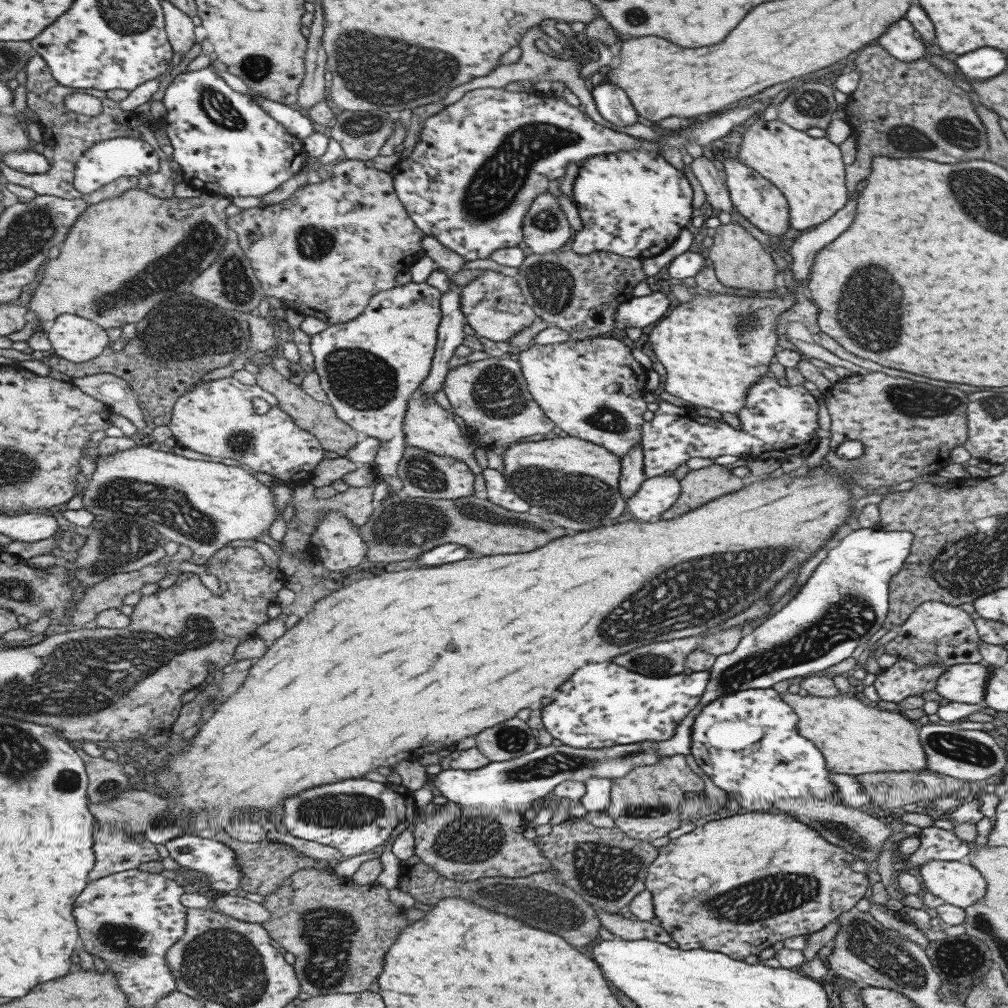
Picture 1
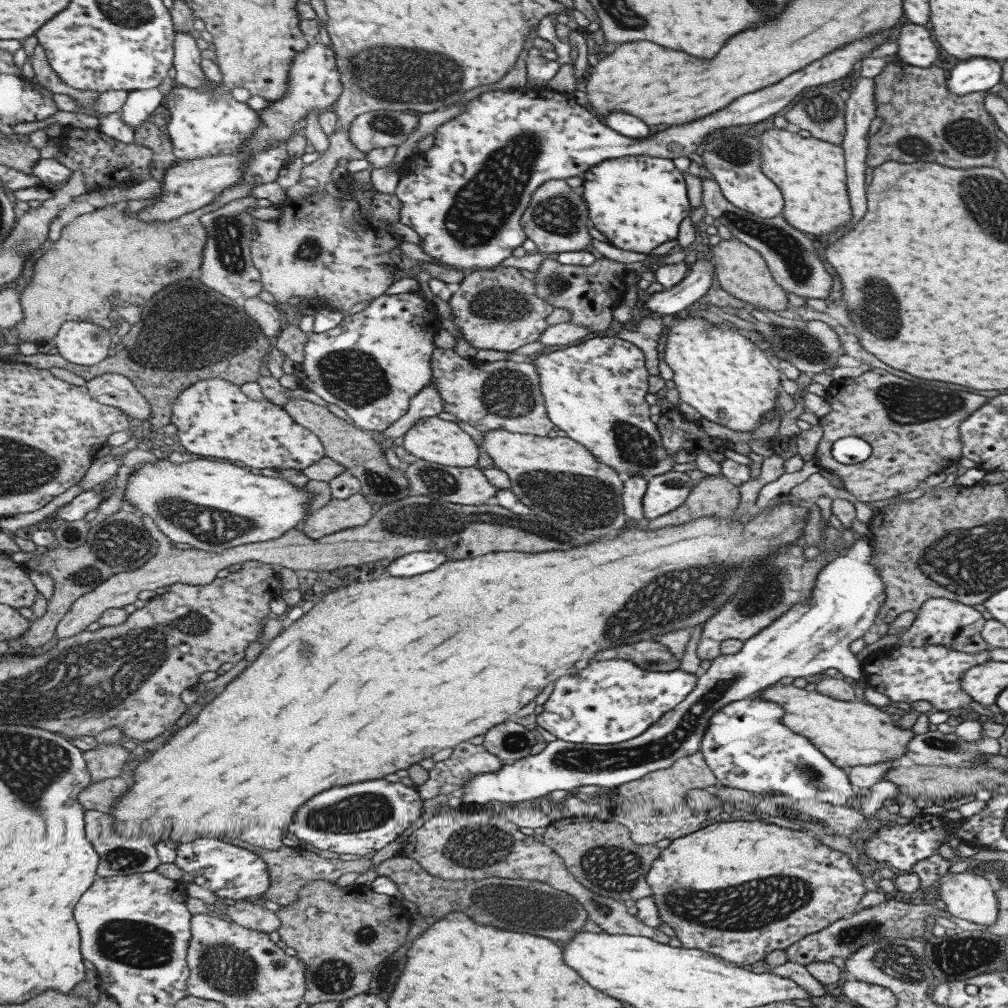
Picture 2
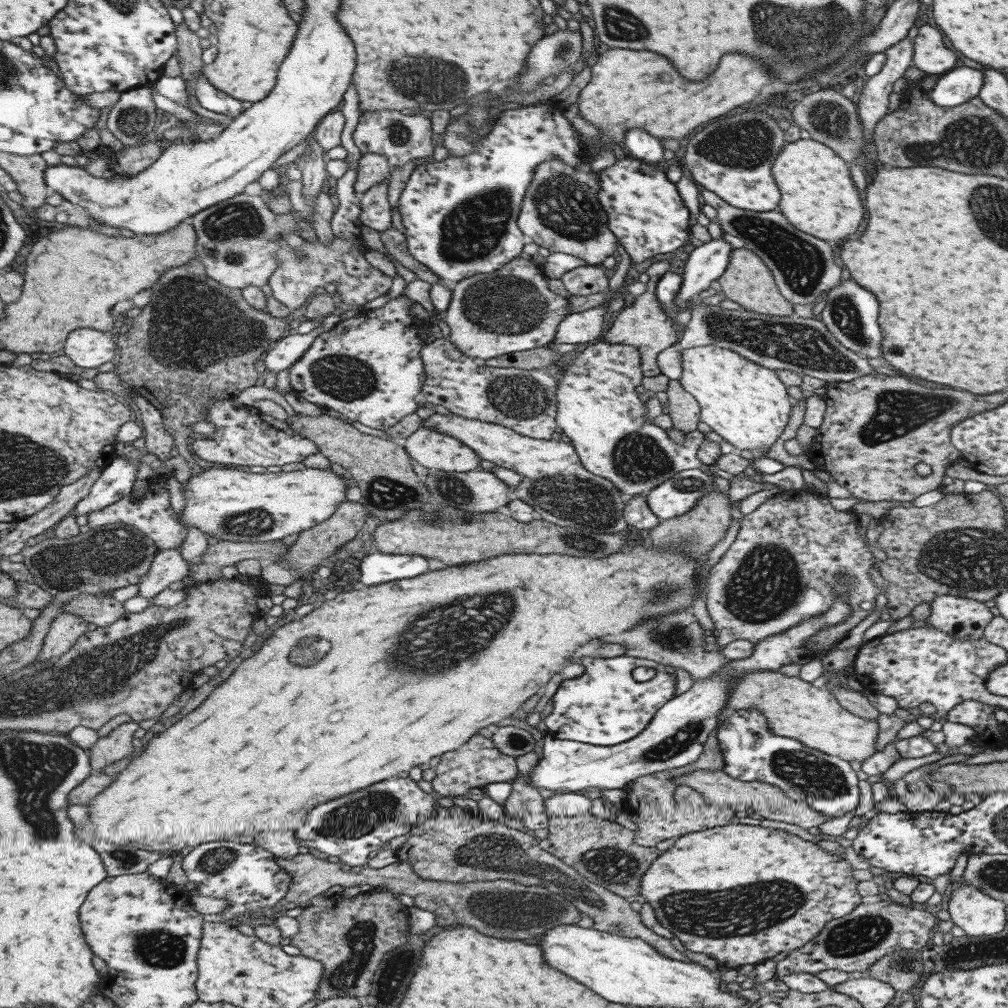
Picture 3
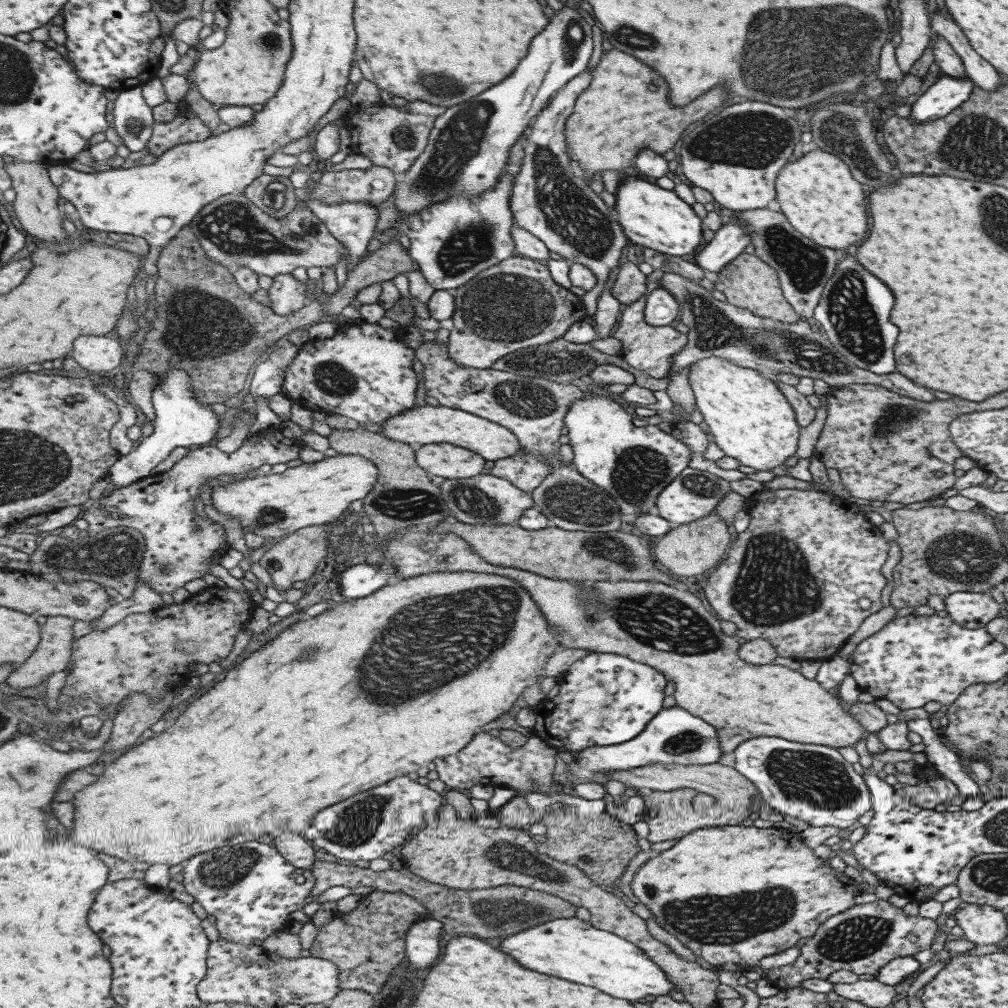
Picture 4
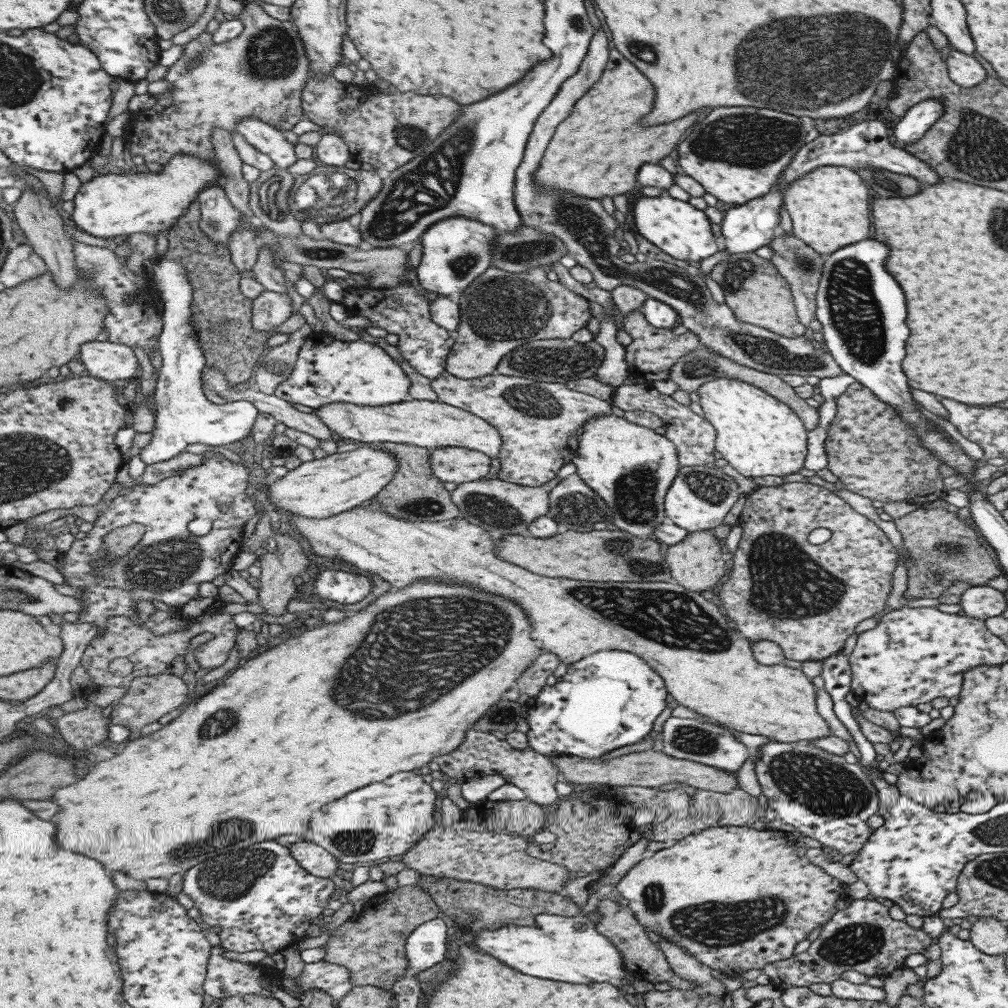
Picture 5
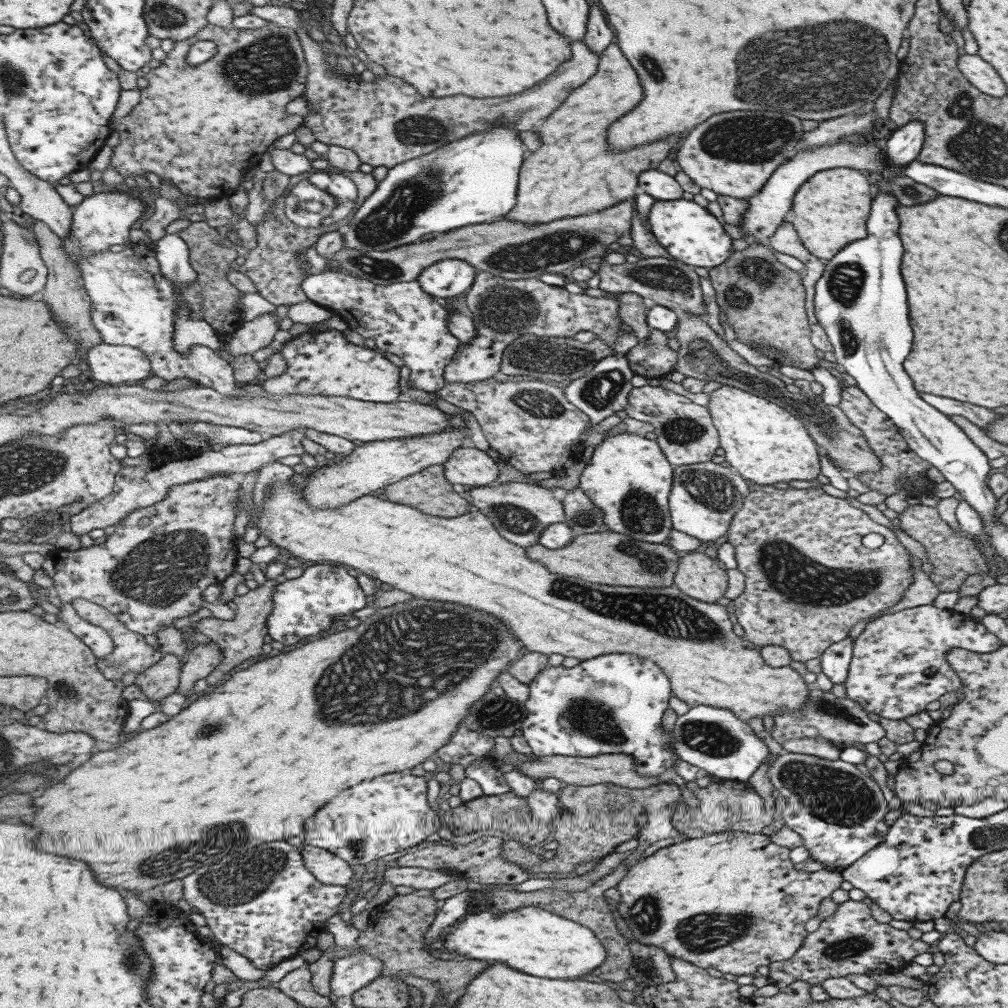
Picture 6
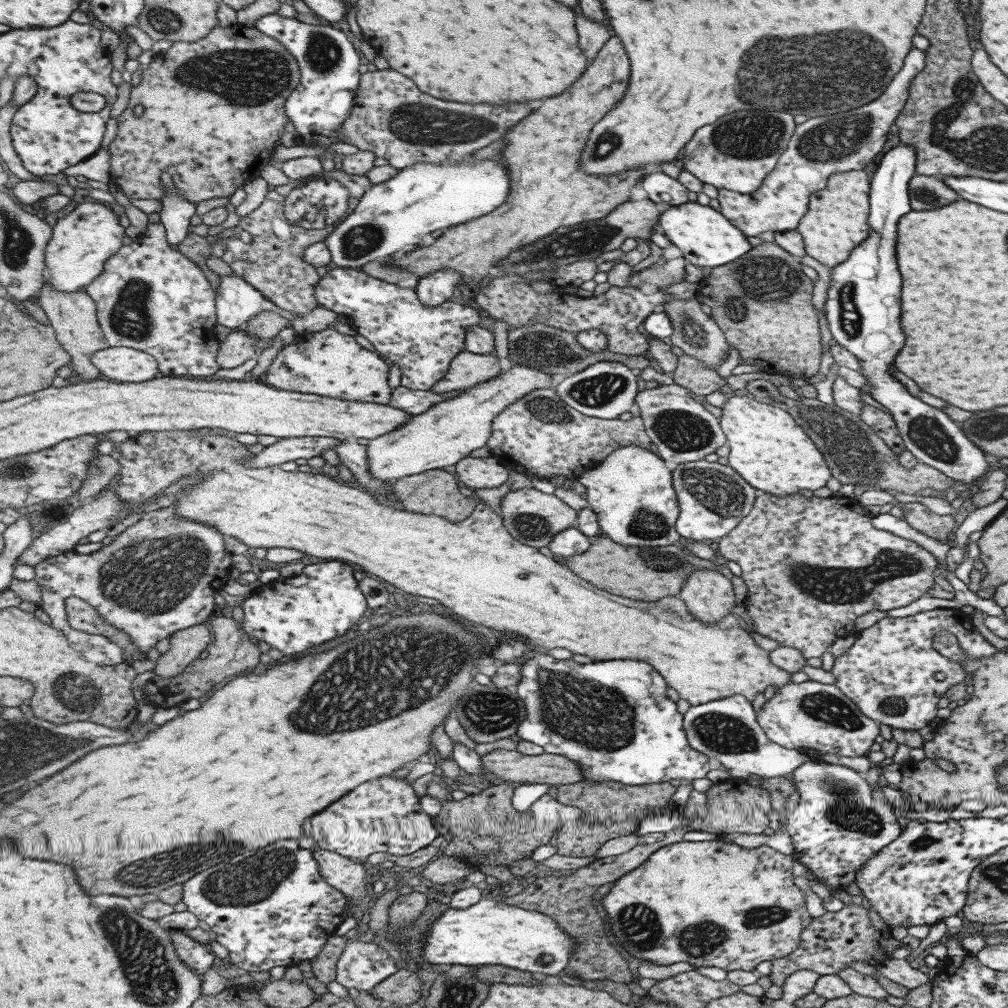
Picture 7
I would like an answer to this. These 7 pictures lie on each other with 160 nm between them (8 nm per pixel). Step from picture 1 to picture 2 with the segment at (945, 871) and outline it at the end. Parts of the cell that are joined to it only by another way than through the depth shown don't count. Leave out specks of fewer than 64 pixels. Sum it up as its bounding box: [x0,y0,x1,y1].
[938,871,998,927]

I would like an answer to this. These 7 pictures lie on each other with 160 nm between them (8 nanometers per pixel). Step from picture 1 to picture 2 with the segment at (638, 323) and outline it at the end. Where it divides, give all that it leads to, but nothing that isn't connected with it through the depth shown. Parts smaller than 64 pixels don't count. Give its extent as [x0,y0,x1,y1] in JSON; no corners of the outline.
[643,260,715,316]

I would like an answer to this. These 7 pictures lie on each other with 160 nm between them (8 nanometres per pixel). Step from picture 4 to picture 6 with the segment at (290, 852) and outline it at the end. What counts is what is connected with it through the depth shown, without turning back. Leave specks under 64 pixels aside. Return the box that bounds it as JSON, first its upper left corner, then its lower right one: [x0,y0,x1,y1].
[301,843,353,887]

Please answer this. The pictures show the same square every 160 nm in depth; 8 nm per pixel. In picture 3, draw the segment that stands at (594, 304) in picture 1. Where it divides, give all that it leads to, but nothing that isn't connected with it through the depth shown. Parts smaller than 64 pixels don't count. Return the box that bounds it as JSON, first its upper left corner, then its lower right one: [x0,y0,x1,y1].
[559,266,608,296]

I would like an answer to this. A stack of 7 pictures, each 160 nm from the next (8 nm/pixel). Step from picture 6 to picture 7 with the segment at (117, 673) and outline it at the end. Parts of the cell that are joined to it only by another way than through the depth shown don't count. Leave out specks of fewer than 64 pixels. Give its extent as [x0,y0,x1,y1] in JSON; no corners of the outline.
[66,596,147,664]

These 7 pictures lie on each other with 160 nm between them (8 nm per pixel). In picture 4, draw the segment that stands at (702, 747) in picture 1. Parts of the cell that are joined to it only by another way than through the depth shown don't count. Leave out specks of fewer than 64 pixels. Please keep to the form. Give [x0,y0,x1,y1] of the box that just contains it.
[733,736,871,831]

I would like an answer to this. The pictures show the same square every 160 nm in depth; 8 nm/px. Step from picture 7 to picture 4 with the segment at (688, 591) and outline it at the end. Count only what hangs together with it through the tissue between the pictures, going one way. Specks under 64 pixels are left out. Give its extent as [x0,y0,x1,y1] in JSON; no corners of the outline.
[652,511,729,576]

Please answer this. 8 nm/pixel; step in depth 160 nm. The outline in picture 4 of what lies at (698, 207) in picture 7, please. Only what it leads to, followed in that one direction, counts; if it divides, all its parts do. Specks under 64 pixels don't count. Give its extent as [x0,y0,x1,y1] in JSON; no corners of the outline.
[612,176,703,258]

